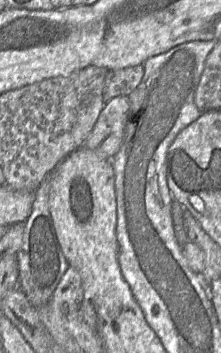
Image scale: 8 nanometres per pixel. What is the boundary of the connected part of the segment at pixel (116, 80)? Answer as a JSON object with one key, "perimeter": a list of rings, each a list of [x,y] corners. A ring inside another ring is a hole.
{"perimeter":[[[142,64],[109,71],[103,88],[104,102],[107,103],[118,96],[130,95],[140,84],[143,75],[144,66]]]}

